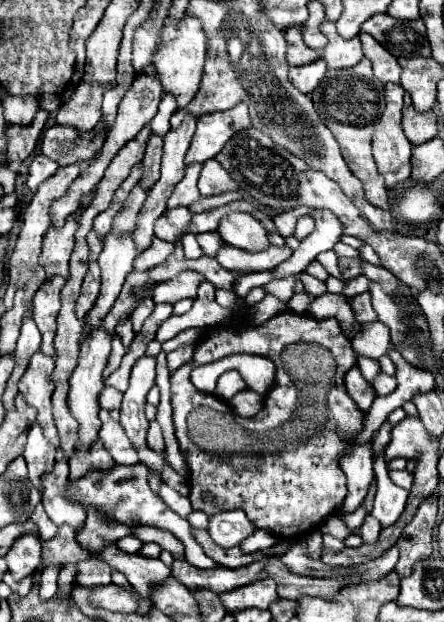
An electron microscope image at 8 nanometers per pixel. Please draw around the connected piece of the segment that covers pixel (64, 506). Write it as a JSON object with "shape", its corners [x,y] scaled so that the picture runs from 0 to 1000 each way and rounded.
{"shape":[[[128,725],[128,741],[115,760],[101,764],[97,777],[97,815],[110,834],[124,844],[151,841],[164,854],[178,854],[191,844],[196,822],[182,809],[169,809],[151,799],[146,783],[155,773],[155,735],[142,725]]]}

